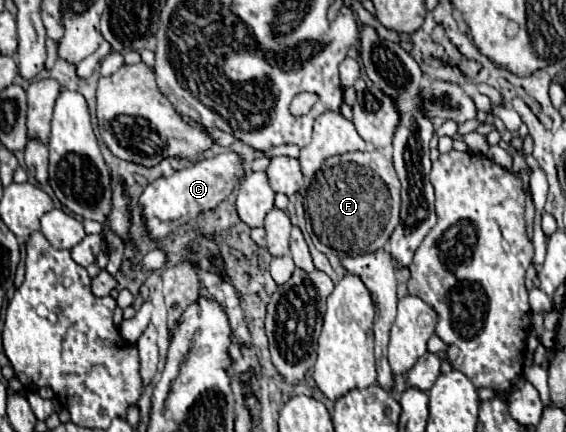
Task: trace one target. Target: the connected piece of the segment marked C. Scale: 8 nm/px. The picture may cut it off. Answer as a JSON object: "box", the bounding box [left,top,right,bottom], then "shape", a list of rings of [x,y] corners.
{"box":[139,152,245,240],"shape":[[[227,152],[209,160],[201,160],[185,170],[175,172],[169,178],[159,178],[149,182],[139,196],[139,204],[151,240],[163,240],[179,226],[187,224],[189,220],[197,218],[207,210],[213,210],[221,200],[225,200],[233,192],[235,184],[243,176],[243,168],[245,166],[239,160],[239,156],[235,152]]]}

